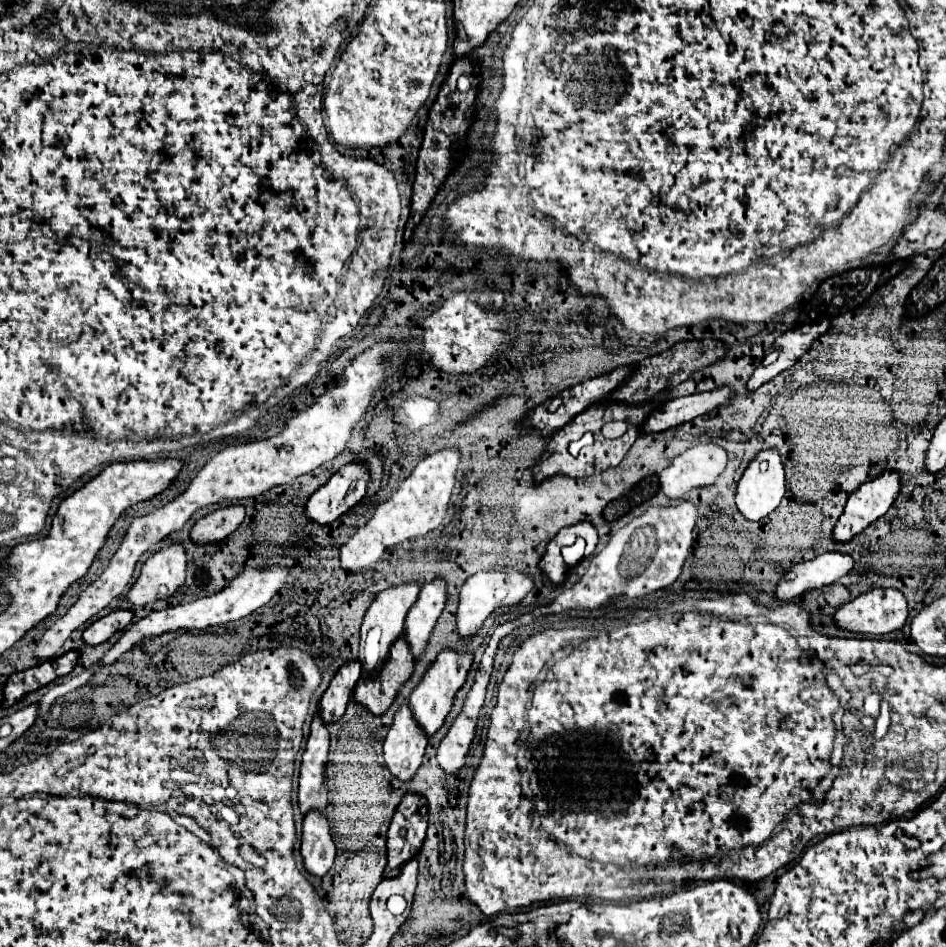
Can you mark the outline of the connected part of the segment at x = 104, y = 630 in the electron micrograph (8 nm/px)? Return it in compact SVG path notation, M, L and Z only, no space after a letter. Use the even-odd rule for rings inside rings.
M117 609L101 619L97 619L95 623L91 623L85 631L83 631L83 639L89 645L99 645L105 643L111 635L123 631L133 619L133 611L131 609Z

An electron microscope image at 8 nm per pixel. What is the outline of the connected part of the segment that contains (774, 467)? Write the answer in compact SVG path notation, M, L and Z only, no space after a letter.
M769 447L769 449L761 449L751 463L747 465L739 485L737 485L737 509L749 519L749 521L759 521L765 515L769 515L771 511L777 509L777 505L781 503L785 495L785 475L783 475L783 457L779 455L777 447Z

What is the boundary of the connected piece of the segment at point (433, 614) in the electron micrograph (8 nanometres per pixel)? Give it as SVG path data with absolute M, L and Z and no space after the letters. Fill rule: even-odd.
M435 577L433 581L423 585L415 605L407 613L405 639L409 641L415 659L421 657L429 633L443 611L443 599L447 599L447 581L443 577Z

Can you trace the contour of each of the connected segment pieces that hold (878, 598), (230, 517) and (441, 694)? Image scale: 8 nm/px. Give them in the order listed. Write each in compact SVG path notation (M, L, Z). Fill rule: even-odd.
M871 589L859 597L855 597L853 601L845 603L839 607L839 611L835 613L835 623L847 631L853 633L867 633L867 635L885 635L891 631L897 631L905 625L909 615L909 607L907 607L907 599L903 593L899 593L899 589Z
M229 505L229 507L215 509L195 521L195 525L191 529L191 539L199 541L199 543L221 541L239 527L243 517L245 517L243 505Z
M443 649L439 651L439 655L435 657L435 661L427 667L423 679L419 681L419 685L413 689L411 697L409 697L409 703L411 703L411 711L413 711L413 717L417 719L417 723L423 727L425 735L431 737L445 721L447 713L451 711L451 705L453 705L453 695L455 691L465 683L467 679L467 671L471 667L471 661L473 661L473 655L467 653L467 657L463 657L459 651L455 649Z

